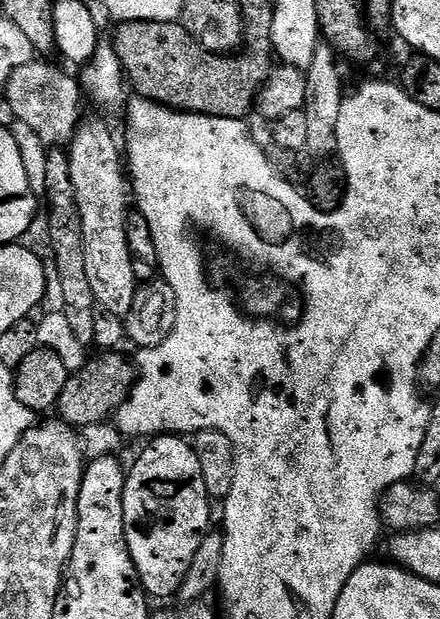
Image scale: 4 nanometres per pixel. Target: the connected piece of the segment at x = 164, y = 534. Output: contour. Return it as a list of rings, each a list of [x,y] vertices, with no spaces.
[[[156,435],[147,442],[148,449],[140,453],[140,458],[127,470],[124,478],[124,538],[130,551],[130,559],[134,563],[136,573],[140,576],[140,585],[149,598],[173,597],[179,594],[182,579],[186,579],[186,571],[190,571],[190,563],[194,563],[194,555],[198,555],[198,547],[209,532],[208,524],[212,521],[213,502],[206,491],[206,483],[202,483],[202,466],[198,463],[198,455],[191,444],[188,445],[180,437],[164,437]]]

